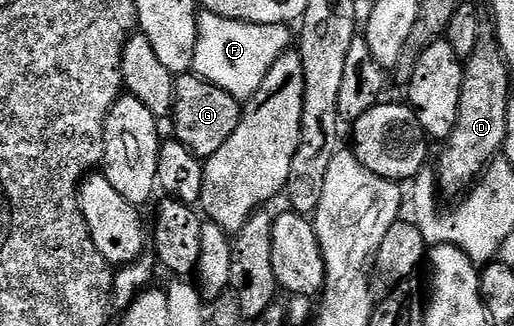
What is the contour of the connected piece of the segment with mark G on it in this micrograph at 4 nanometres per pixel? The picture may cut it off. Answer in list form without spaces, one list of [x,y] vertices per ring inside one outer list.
[[[194,74],[176,75],[173,85],[174,95],[169,120],[175,123],[174,139],[180,140],[194,156],[206,158],[217,154],[217,150],[221,150],[221,146],[229,142],[229,134],[237,130],[240,101],[234,100],[225,90],[213,86],[207,80],[200,80]]]

